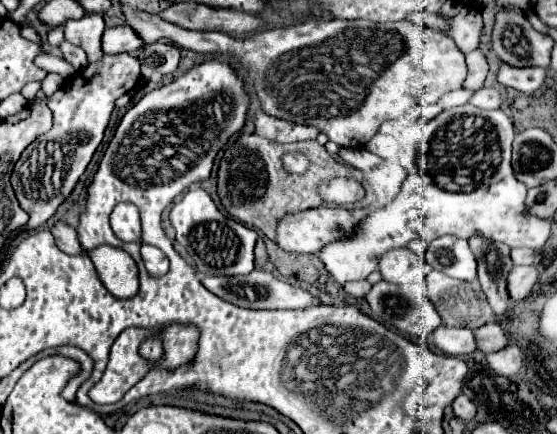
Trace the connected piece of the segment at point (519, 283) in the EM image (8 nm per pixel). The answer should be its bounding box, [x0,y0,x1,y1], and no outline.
[509,267,537,301]

